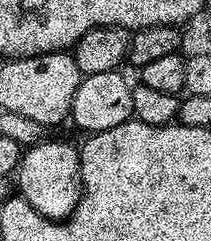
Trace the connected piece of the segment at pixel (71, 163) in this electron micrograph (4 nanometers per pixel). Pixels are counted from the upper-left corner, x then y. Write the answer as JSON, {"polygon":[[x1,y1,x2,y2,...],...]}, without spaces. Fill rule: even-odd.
{"polygon":[[46,139,32,144,22,153,17,169,19,176,18,195,47,220,62,222,75,211,83,195,83,175,79,161,79,148,61,140]]}

